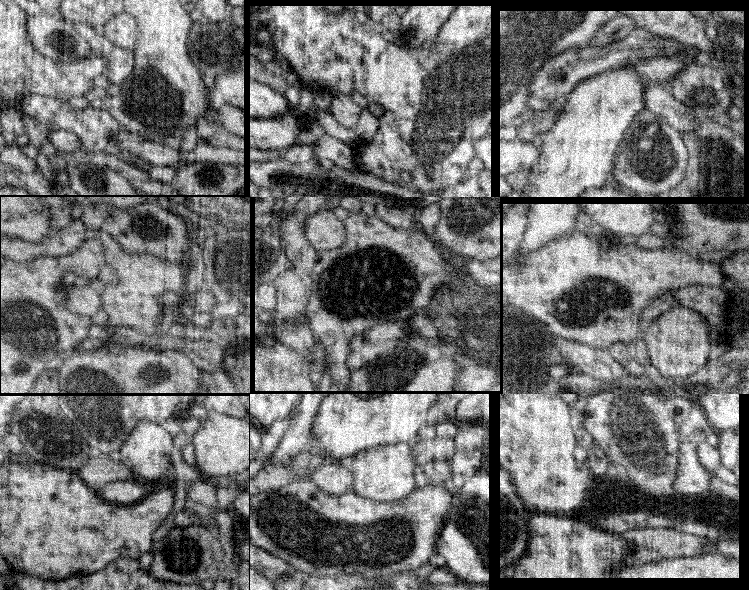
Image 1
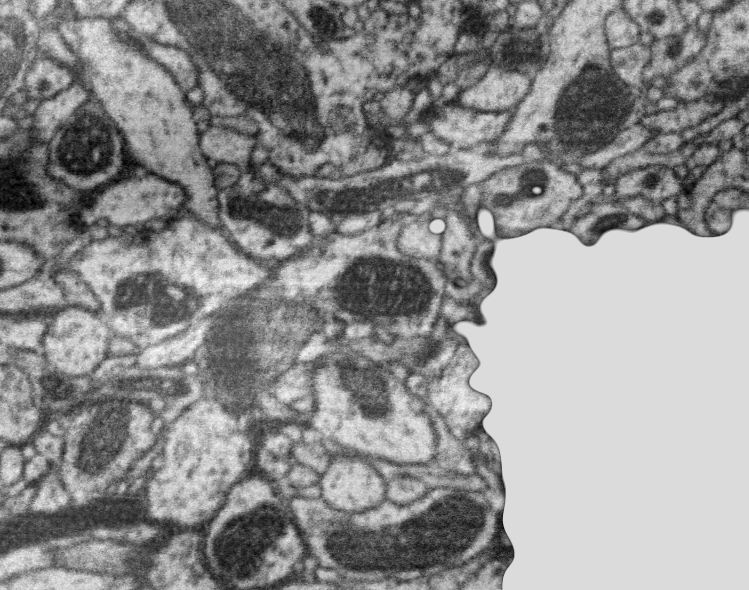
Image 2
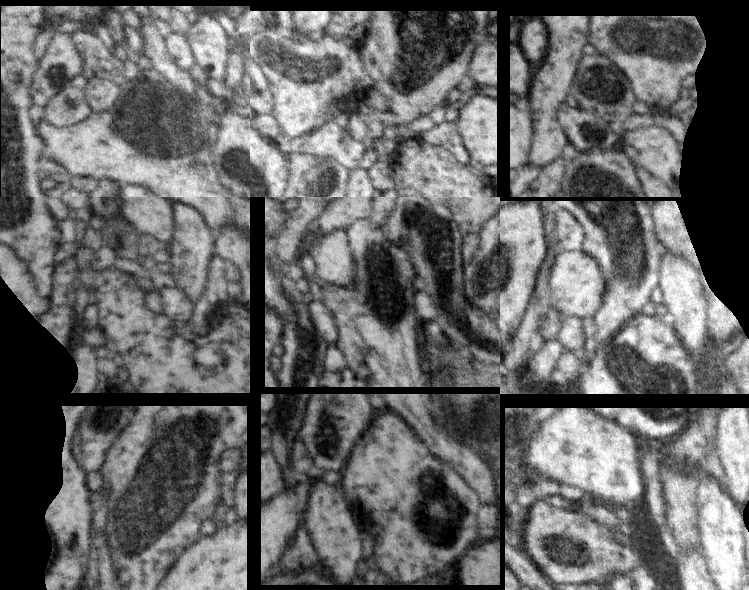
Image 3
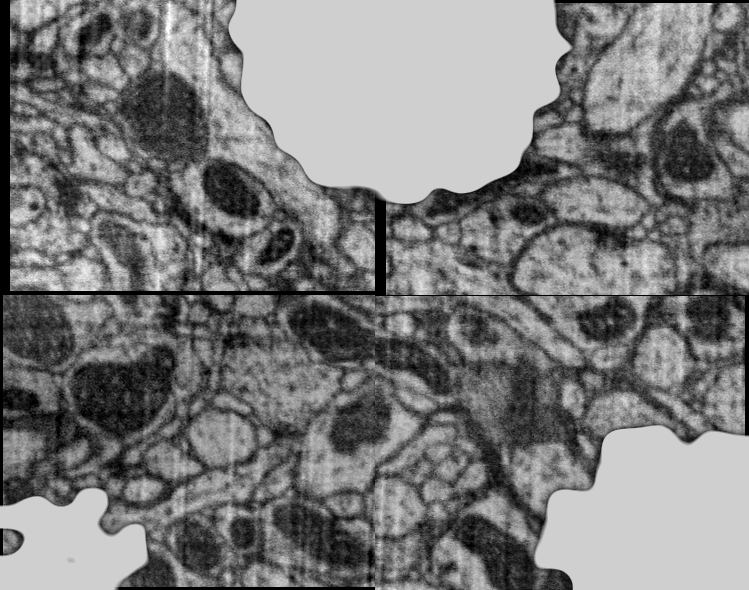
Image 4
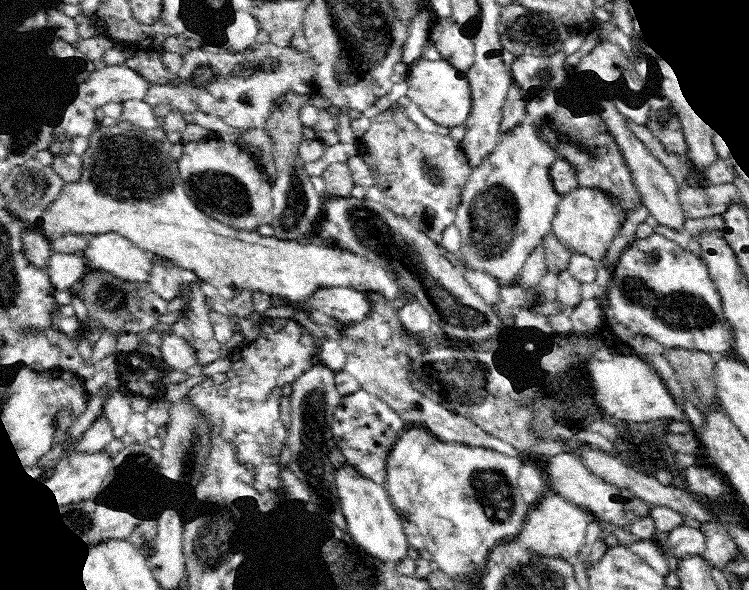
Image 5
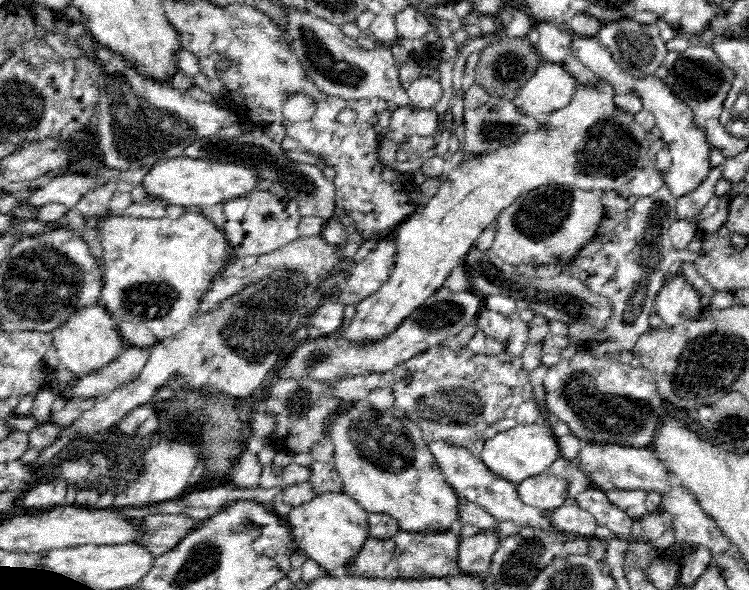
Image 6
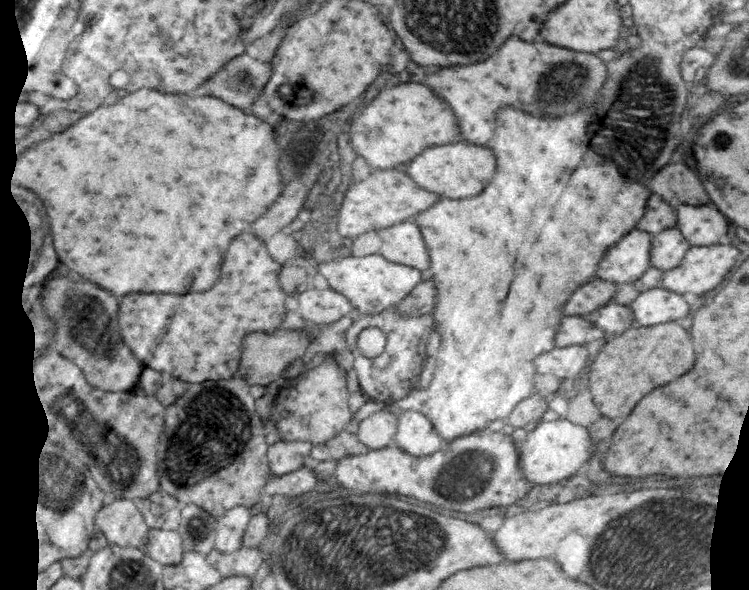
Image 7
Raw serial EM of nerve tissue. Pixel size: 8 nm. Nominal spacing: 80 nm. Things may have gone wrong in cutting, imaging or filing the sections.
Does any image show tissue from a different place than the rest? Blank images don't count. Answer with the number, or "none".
7

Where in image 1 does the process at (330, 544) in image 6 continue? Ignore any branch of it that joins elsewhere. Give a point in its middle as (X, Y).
(385, 473)

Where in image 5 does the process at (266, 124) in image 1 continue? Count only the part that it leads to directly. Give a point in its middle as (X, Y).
(194, 326)

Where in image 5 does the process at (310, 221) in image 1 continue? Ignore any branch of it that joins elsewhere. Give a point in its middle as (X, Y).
(347, 304)

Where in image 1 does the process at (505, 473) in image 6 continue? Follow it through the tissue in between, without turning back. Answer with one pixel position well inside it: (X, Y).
(223, 445)

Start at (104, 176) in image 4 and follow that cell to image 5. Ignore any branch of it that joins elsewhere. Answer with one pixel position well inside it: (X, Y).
(78, 115)

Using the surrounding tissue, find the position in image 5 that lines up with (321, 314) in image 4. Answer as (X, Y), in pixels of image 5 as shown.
(372, 235)

